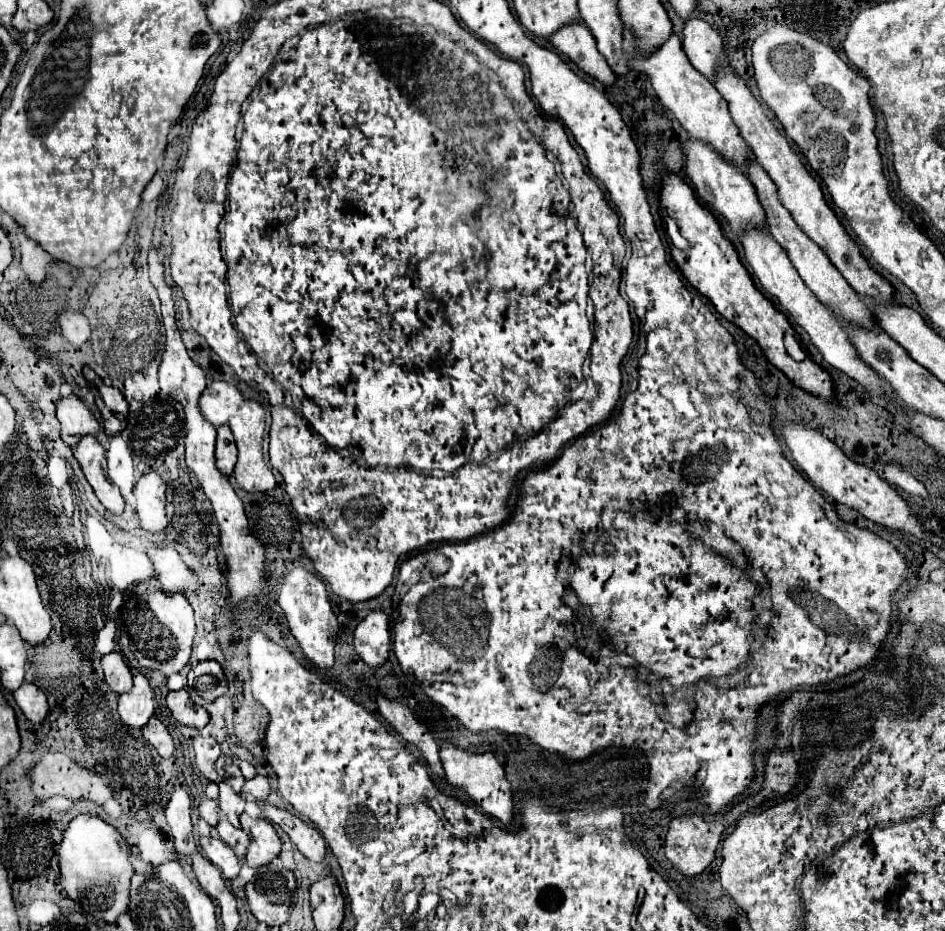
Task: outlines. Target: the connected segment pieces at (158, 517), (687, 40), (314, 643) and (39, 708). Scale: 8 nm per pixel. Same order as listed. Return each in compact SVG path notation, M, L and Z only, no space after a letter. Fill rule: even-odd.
M147 473L137 481L133 493L137 497L137 515L141 527L151 533L165 531L165 481L155 473Z
M687 19L683 27L683 51L691 65L703 73L707 79L713 79L715 67L725 63L721 55L723 41L717 31L703 19Z
M303 567L293 569L291 573L285 575L285 581L279 593L279 605L285 613L291 635L299 641L305 657L311 659L317 667L331 667L333 665L333 635L339 629L339 621L331 609L323 581Z
M23 683L15 693L13 693L19 709L23 711L23 715L33 721L33 723L41 723L47 717L49 705L47 705L47 697L45 693L33 685L33 683Z

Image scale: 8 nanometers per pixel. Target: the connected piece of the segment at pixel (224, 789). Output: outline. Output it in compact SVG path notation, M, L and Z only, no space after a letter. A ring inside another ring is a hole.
M227 781L219 783L219 803L221 803L221 811L227 815L227 819L231 821L233 827L239 827L239 815L245 809L245 799L233 791L233 787Z

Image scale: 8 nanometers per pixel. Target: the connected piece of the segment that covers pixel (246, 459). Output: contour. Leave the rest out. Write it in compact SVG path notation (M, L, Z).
M247 399L239 411L229 419L229 427L233 431L237 449L239 449L239 459L235 465L235 479L239 483L241 489L245 491L269 491L275 487L275 477L271 467L267 465L265 457L263 457L263 433L265 433L265 409L255 401L255 399Z

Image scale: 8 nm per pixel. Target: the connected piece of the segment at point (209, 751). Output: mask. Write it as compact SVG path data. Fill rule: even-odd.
M197 735L197 737L193 739L193 749L195 749L195 761L197 761L199 771L201 771L209 781L221 781L221 777L217 775L217 771L215 771L215 767L213 767L215 759L221 755L219 743L217 743L213 737Z

